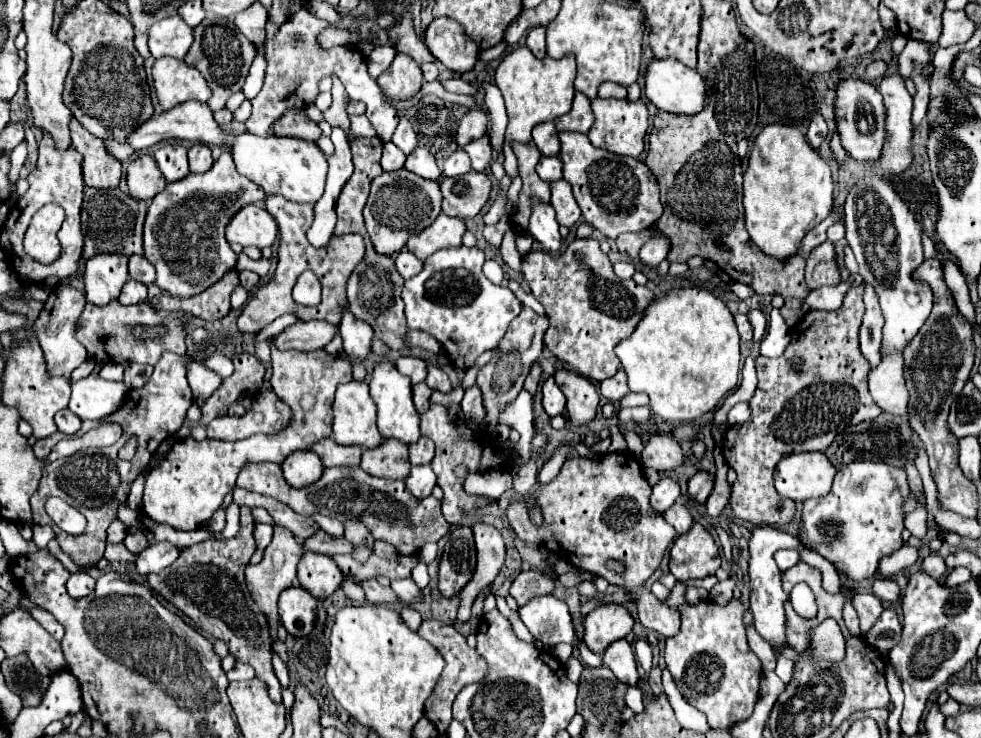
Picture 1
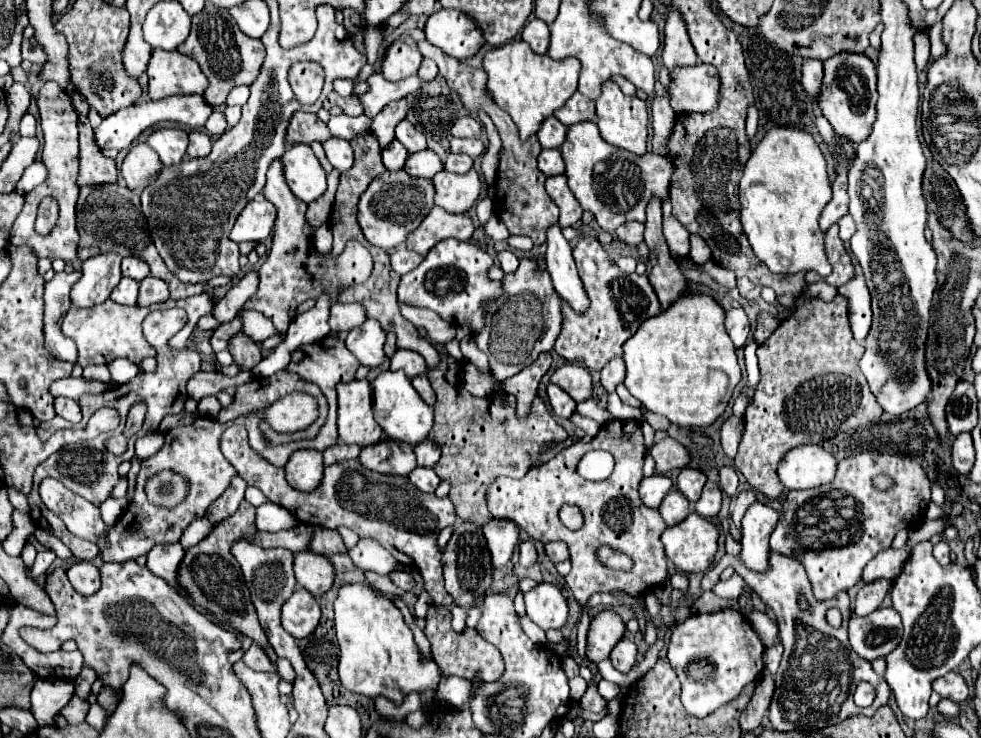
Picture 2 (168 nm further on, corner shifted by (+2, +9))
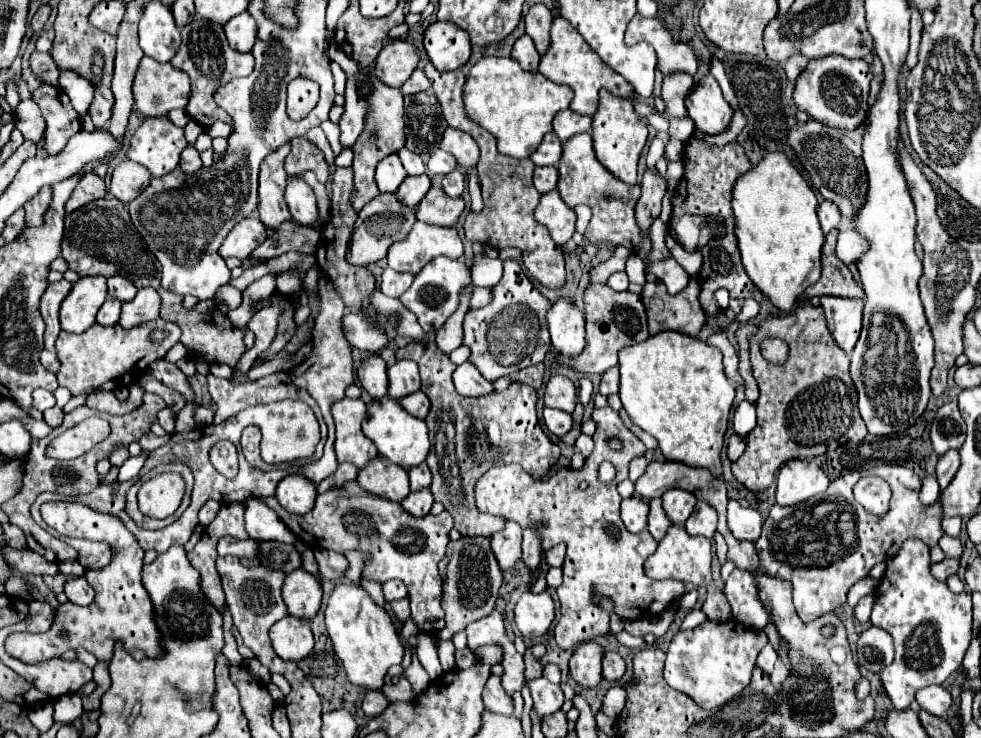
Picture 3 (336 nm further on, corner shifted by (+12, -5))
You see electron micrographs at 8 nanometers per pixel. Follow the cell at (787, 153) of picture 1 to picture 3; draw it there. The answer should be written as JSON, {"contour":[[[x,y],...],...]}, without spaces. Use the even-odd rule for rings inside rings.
{"contour":[[[768,153],[750,173],[742,175],[732,191],[732,209],[736,215],[736,237],[742,253],[742,263],[752,283],[766,295],[766,299],[780,311],[790,311],[796,299],[820,279],[820,251],[825,235],[816,215],[816,195],[806,179],[782,153]]]}

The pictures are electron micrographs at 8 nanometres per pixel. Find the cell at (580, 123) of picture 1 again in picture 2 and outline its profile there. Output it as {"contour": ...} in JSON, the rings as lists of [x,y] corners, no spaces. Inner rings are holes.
{"contour":[[[576,91],[576,93],[566,101],[566,105],[554,113],[554,117],[556,117],[562,125],[566,125],[566,127],[568,127],[568,125],[574,125],[574,123],[580,123],[580,121],[592,121],[592,119],[596,117],[594,101]]]}

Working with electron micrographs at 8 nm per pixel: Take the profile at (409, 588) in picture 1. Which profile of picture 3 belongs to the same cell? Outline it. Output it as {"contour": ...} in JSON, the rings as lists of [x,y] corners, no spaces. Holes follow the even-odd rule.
{"contour":[[[392,579],[392,581],[386,581],[384,583],[384,597],[386,597],[386,603],[392,603],[396,599],[404,599],[408,595],[406,591],[406,585],[400,583],[398,579]]]}

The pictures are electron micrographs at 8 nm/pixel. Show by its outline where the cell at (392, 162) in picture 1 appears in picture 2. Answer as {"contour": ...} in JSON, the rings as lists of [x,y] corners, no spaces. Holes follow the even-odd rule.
{"contour":[[[396,139],[386,149],[382,149],[382,161],[384,161],[386,169],[398,171],[398,169],[404,167],[406,159],[408,159],[408,153],[406,153],[404,145],[400,141],[396,141]]]}

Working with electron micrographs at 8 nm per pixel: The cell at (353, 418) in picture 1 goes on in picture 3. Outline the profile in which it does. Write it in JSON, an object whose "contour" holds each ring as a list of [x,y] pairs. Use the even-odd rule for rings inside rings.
{"contour":[[[340,399],[332,407],[332,415],[336,421],[336,455],[338,461],[352,463],[356,467],[364,467],[370,463],[378,451],[376,445],[364,437],[362,421],[366,419],[368,407],[362,399]]]}

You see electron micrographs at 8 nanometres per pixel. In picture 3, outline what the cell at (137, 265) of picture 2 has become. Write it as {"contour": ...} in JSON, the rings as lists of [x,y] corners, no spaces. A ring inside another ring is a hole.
{"contour":[[[114,275],[108,279],[108,297],[112,297],[112,299],[130,301],[136,295],[136,291],[138,289],[128,279],[124,279],[120,275]]]}

